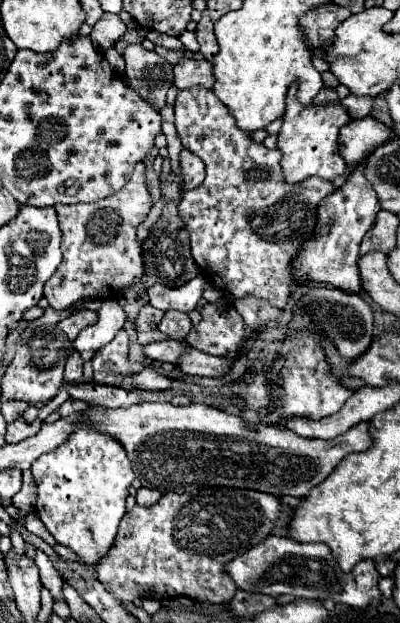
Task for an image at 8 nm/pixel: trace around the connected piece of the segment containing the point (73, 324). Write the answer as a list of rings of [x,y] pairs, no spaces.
[[[80,310],[80,312],[74,312],[70,314],[68,318],[60,320],[58,322],[58,328],[68,336],[68,340],[76,340],[78,332],[90,324],[96,322],[96,312],[90,312],[90,310]]]

